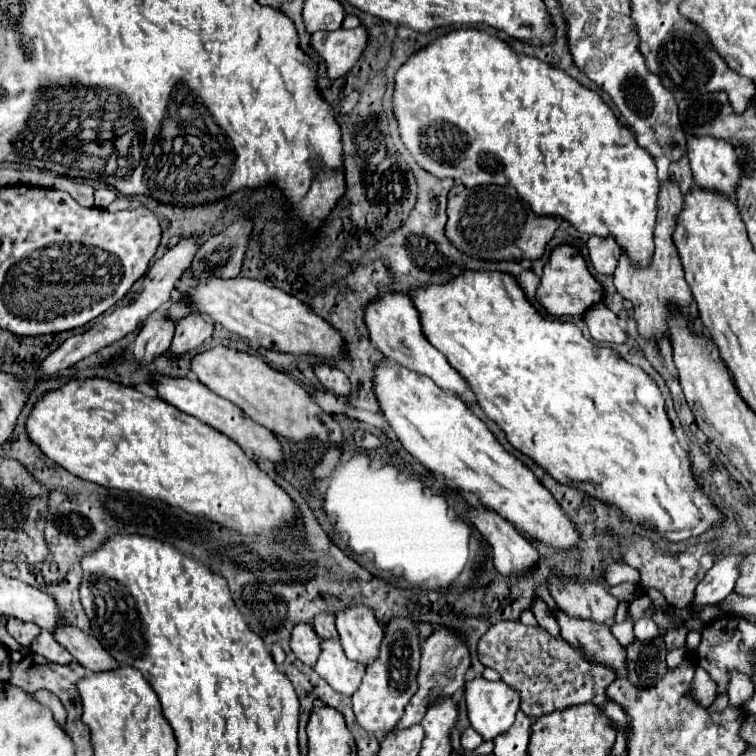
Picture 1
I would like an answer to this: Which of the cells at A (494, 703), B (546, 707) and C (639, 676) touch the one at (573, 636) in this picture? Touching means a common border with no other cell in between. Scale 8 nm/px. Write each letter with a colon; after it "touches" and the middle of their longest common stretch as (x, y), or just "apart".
A: apart
B: touches (587, 656)
C: touches (625, 660)

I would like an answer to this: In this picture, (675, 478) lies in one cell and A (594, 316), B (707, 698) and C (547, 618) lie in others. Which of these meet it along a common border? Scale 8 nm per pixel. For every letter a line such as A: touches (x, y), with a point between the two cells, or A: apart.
A: touches (599, 342)
B: apart
C: apart

